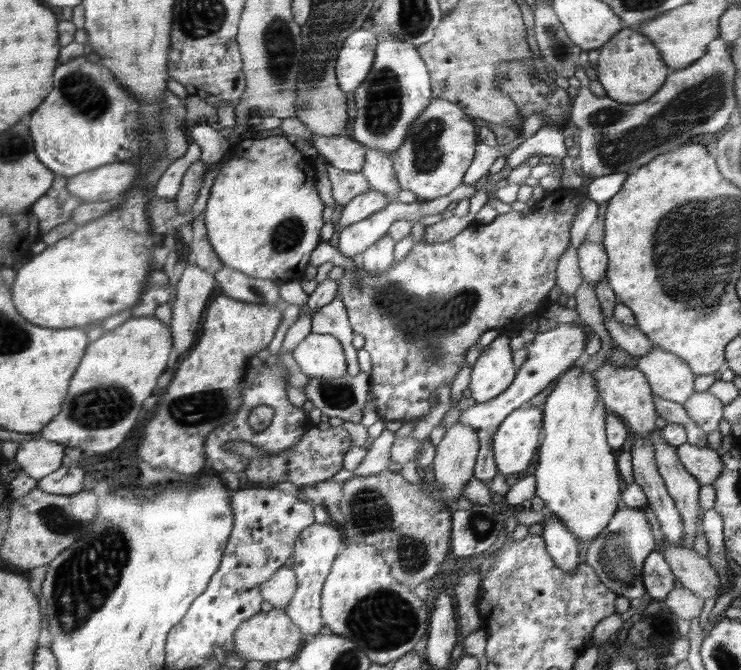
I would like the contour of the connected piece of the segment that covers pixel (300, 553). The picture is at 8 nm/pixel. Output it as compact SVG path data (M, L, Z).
M316 523L308 526L302 533L302 536L295 543L295 554L292 558L291 567L295 569L296 592L290 599L290 604L284 609L288 616L291 616L292 623L296 623L300 630L303 630L304 639L312 640L312 637L318 636L322 630L323 618L320 618L320 592L323 592L324 581L331 573L335 558L338 557L338 548L342 544L340 532L330 526L330 524Z

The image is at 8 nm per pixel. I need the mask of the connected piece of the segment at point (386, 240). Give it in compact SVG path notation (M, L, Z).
M388 233L381 236L379 241L358 254L358 264L362 272L378 276L389 270L394 263L394 249L395 240Z

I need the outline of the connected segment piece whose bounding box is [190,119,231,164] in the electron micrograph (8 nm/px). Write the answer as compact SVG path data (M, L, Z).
M202 119L198 126L190 129L190 134L194 143L201 146L202 162L217 164L231 146L224 132L216 131L206 122L206 119Z

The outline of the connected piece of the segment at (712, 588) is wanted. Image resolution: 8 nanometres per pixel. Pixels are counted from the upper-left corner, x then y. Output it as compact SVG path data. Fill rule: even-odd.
M666 541L659 552L670 565L680 586L690 589L704 600L720 596L720 579L708 558L696 554L692 549L678 548Z

